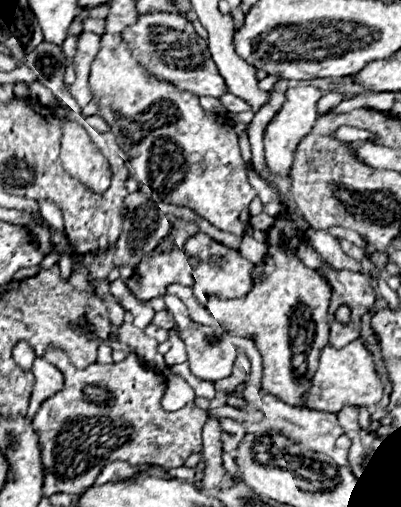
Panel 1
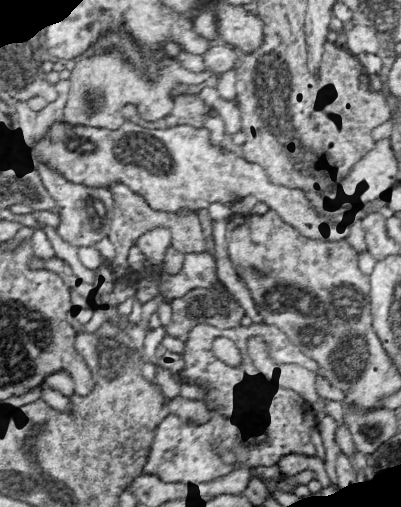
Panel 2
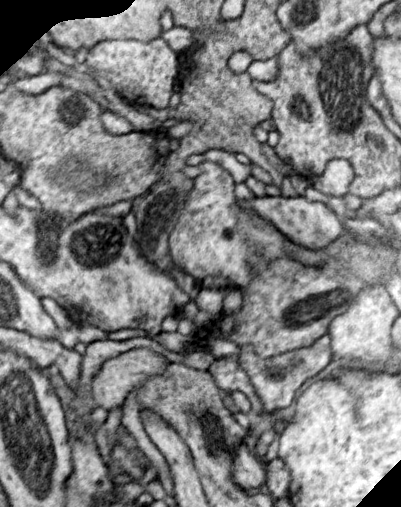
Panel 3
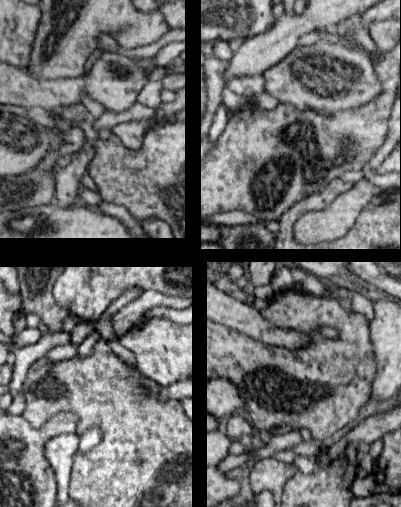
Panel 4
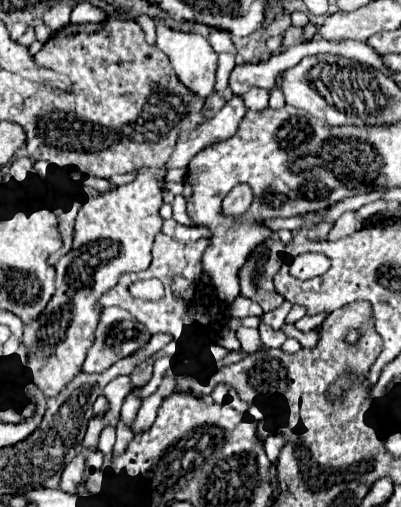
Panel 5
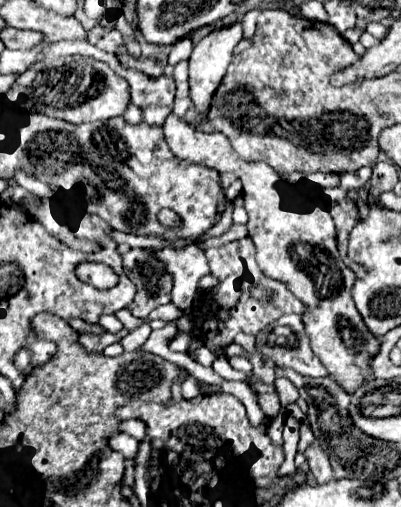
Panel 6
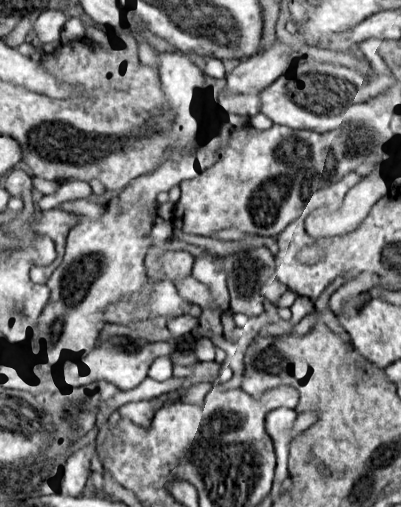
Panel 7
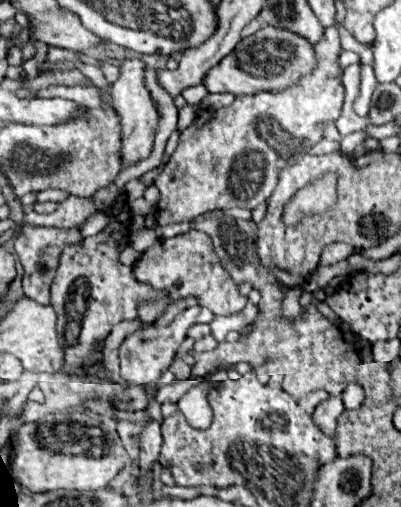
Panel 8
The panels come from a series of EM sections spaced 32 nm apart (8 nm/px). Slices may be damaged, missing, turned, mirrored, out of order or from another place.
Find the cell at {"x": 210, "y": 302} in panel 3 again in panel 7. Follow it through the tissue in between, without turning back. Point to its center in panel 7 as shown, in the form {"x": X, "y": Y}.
{"x": 163, "y": 231}

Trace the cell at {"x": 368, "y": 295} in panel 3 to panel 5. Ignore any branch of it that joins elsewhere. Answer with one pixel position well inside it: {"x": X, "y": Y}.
{"x": 11, "y": 259}

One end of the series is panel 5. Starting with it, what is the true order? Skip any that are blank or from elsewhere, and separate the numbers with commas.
5, 6, 2, 7, 4, 1, 8, 3

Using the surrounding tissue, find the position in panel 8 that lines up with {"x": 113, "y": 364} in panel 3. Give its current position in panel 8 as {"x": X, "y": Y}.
{"x": 149, "y": 120}

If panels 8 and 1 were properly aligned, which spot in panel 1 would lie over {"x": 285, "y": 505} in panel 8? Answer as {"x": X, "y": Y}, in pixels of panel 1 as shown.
{"x": 70, "y": 473}

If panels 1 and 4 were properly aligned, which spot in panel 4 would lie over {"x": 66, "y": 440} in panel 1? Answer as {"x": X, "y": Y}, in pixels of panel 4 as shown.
{"x": 21, "y": 502}

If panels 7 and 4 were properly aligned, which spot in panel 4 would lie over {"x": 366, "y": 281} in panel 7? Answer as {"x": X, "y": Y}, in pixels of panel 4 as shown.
{"x": 149, "y": 300}

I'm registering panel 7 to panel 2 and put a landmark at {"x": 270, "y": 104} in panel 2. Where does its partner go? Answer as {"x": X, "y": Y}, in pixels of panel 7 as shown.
{"x": 77, "y": 150}

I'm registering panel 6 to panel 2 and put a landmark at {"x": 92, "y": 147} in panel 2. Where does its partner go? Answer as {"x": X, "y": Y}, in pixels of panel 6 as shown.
{"x": 338, "y": 319}

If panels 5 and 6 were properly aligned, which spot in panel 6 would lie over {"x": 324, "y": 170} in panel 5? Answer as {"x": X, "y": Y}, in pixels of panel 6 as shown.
{"x": 81, "y": 170}

